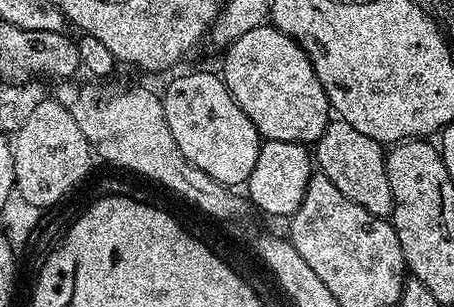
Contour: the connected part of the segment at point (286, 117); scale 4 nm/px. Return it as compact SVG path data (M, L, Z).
M263 26L225 49L220 75L263 140L313 145L332 119L330 99L308 54L279 28Z

